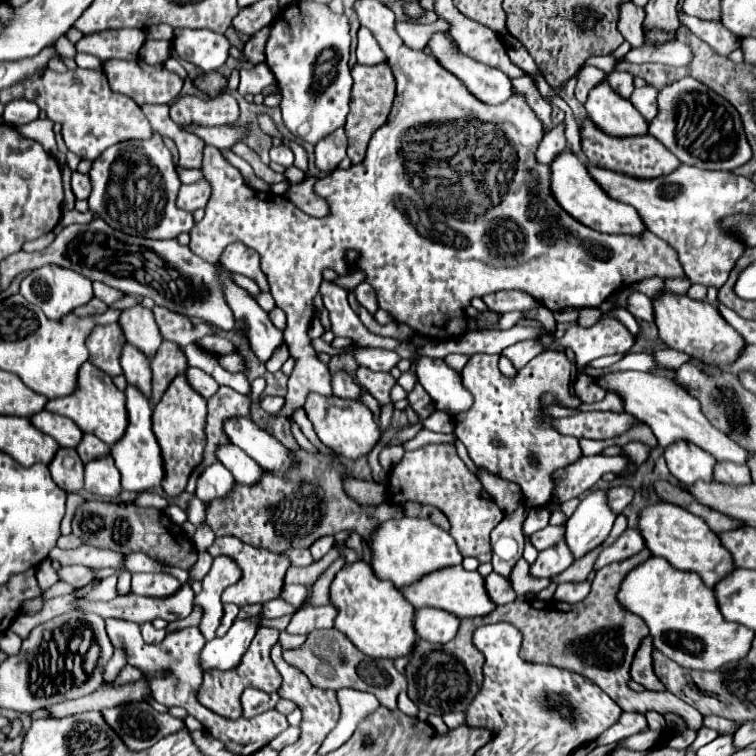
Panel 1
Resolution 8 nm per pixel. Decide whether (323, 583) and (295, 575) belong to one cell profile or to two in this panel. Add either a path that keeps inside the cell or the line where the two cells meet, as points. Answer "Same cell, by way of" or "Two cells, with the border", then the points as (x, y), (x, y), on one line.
Two cells, with the border (313, 585), (326, 571), (326, 568), (339, 559), (339, 557), (344, 557), (347, 563)

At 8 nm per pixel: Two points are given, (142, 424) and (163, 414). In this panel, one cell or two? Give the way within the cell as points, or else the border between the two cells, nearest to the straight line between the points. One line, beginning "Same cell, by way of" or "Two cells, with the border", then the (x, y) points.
Two cells, with the border (153, 407), (152, 430), (158, 441), (158, 446), (160, 446), (162, 460), (165, 462), (165, 478), (161, 486)

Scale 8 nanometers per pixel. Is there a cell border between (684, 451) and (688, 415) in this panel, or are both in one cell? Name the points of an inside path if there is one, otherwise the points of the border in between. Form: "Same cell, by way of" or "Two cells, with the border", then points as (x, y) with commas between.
Two cells, with the border (665, 447), (677, 441), (687, 440), (699, 446), (702, 450), (709, 452), (717, 461)

